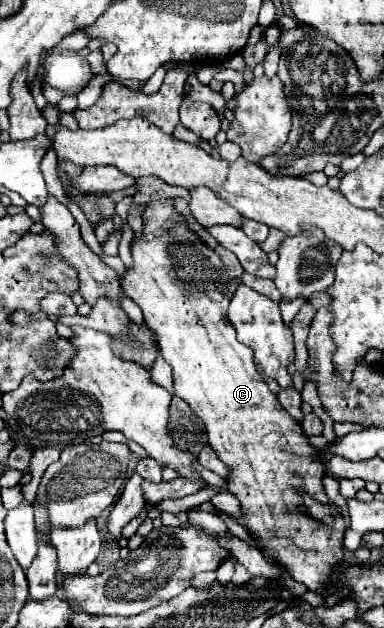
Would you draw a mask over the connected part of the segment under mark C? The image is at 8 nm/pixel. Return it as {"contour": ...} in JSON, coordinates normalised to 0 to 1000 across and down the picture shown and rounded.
{"contour":[[[456,315],[378,325],[378,363],[367,379],[341,385],[341,408],[346,424],[326,427],[326,436],[315,439],[320,465],[372,494],[378,519],[404,532],[414,564],[451,586],[456,627],[477,634],[534,672],[544,710],[591,742],[602,742],[602,755],[591,758],[596,783],[607,783],[628,799],[643,844],[680,860],[701,885],[737,898],[773,927],[794,930],[810,943],[836,946],[857,933],[862,904],[893,892],[893,825],[878,822],[867,838],[846,838],[789,818],[784,790],[768,787],[773,777],[826,790],[836,803],[857,803],[836,771],[846,742],[836,739],[826,717],[805,710],[784,678],[753,662],[753,656],[742,656],[716,627],[695,618],[690,605],[669,596],[659,561],[617,541],[596,506],[586,503],[602,452],[602,446],[581,452],[586,424],[555,395],[523,389],[523,382],[492,369],[482,347],[456,334]]]}

